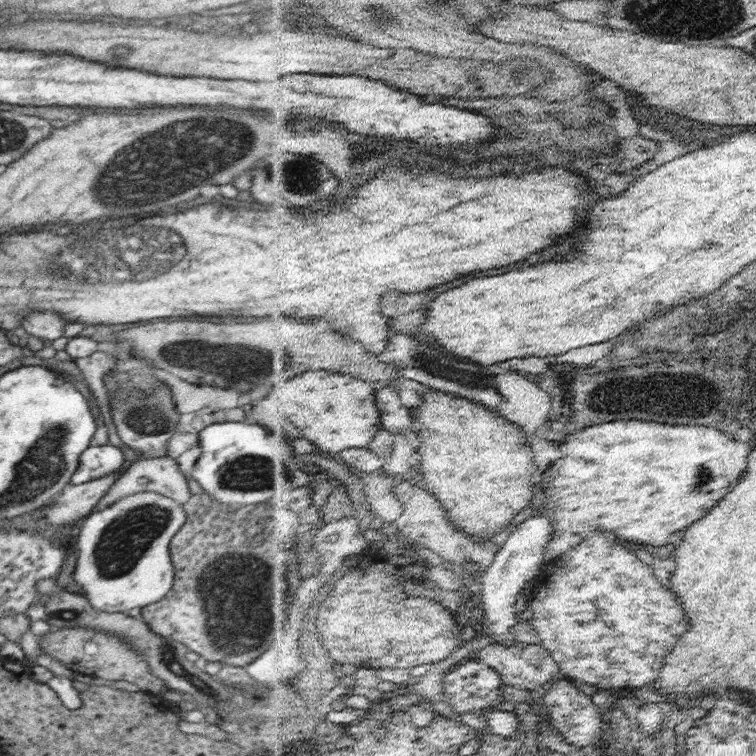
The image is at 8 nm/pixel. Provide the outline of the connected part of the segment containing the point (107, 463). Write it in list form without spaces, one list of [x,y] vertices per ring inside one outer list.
[[[112,445],[89,446],[80,456],[76,472],[71,483],[82,484],[94,479],[106,477],[122,469],[124,455],[122,449]]]

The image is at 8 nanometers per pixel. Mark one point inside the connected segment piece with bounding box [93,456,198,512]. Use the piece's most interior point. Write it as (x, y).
(160, 475)

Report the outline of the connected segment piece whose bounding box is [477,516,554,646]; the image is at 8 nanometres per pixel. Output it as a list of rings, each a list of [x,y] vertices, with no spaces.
[[[540,516],[522,524],[520,530],[516,532],[516,536],[512,534],[505,538],[494,564],[482,576],[483,589],[477,597],[481,604],[480,609],[485,612],[481,624],[484,631],[495,639],[495,643],[510,646],[518,643],[512,634],[512,628],[520,622],[521,612],[518,612],[516,604],[520,600],[522,590],[528,586],[528,582],[540,576],[540,570],[546,563],[548,546],[552,542],[552,530],[554,530],[552,522],[546,522]]]

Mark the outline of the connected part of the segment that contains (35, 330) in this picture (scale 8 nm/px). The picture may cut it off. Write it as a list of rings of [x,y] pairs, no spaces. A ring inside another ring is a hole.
[[[29,311],[22,320],[21,326],[28,334],[50,343],[64,334],[64,328],[69,323],[62,315],[54,311]]]

